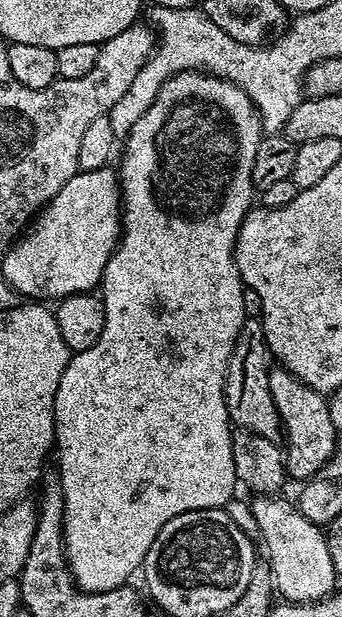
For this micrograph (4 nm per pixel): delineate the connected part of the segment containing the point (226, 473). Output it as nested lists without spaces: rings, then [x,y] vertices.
[[[181,72],[172,78],[168,78],[164,82],[164,86],[160,86],[160,90],[156,94],[152,106],[148,106],[148,110],[144,110],[144,115],[137,119],[136,126],[132,126],[132,130],[124,137],[124,143],[120,148],[122,165],[117,165],[116,168],[118,183],[122,194],[122,234],[118,238],[118,245],[114,248],[113,254],[108,258],[108,266],[104,266],[104,274],[102,275],[102,283],[100,285],[100,295],[102,297],[102,305],[104,306],[104,330],[100,330],[100,338],[96,338],[96,342],[92,346],[88,346],[88,350],[75,352],[71,355],[64,374],[60,374],[60,386],[56,386],[56,398],[54,399],[54,448],[56,449],[56,456],[58,452],[56,471],[58,480],[62,484],[62,493],[64,494],[62,541],[66,547],[66,565],[70,568],[70,576],[83,592],[107,592],[113,588],[123,587],[129,581],[126,579],[133,572],[135,575],[141,569],[144,558],[152,546],[152,542],[156,542],[156,534],[160,534],[162,527],[172,518],[176,518],[180,514],[188,514],[192,510],[208,510],[209,508],[225,509],[226,503],[229,500],[235,499],[236,466],[232,466],[232,442],[234,441],[234,437],[232,435],[230,415],[226,409],[224,386],[226,385],[226,364],[230,360],[232,346],[240,334],[242,324],[248,318],[248,312],[246,312],[246,300],[242,297],[242,292],[244,293],[242,275],[238,272],[238,267],[234,265],[234,243],[236,242],[238,231],[244,222],[246,213],[250,211],[256,200],[256,189],[252,182],[252,166],[256,160],[256,150],[260,146],[263,135],[262,118],[258,114],[258,108],[248,98],[248,94],[244,94],[244,90],[240,90],[240,86],[236,86],[230,80],[221,80],[219,76],[209,76],[206,72]]]

